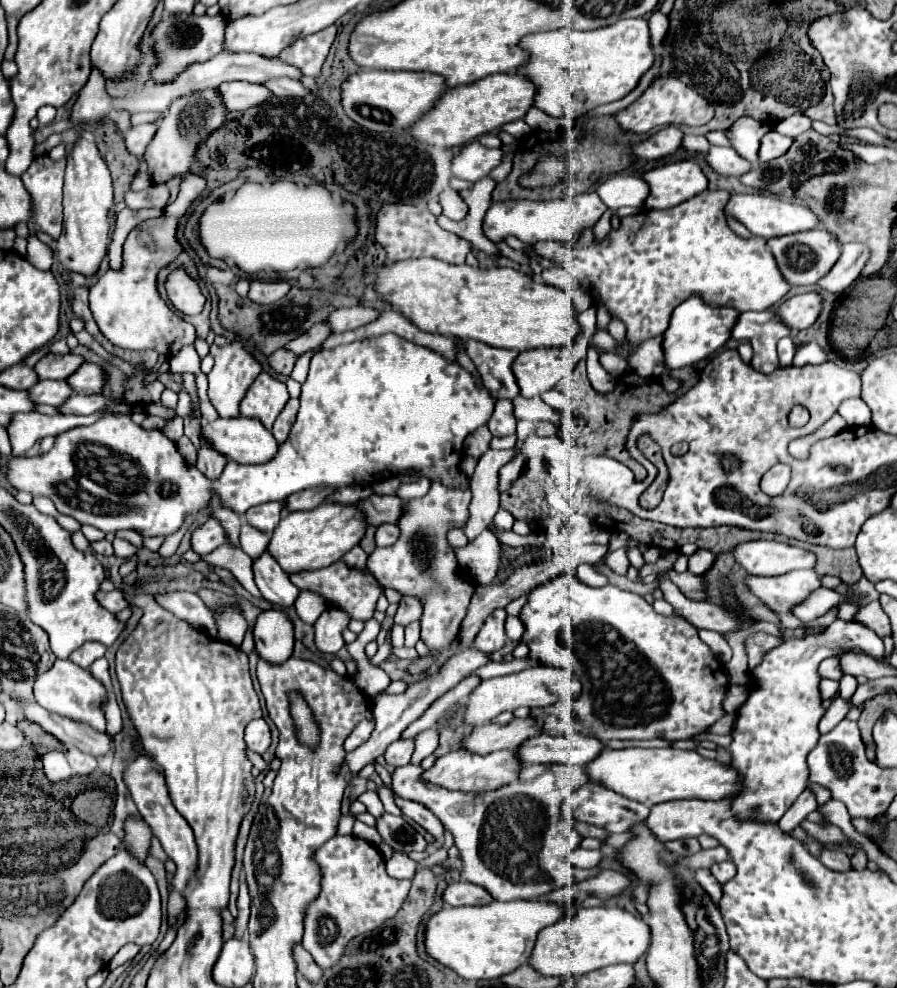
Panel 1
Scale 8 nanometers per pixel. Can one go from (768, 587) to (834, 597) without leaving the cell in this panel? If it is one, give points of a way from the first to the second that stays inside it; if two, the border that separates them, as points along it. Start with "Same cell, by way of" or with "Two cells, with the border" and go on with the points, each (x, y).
Two cells, with the border (803, 626), (803, 622), (800, 619), (797, 619), (791, 613), (791, 609), (796, 604), (802, 603), (814, 590), (816, 590), (816, 588), (821, 587)

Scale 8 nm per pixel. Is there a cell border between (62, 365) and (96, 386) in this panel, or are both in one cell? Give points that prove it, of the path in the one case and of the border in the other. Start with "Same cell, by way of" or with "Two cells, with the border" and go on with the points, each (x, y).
Two cells, with the border (66, 381), (66, 378), (68, 378), (68, 376), (74, 375), (74, 372), (77, 372), (77, 369), (83, 363), (85, 363)

